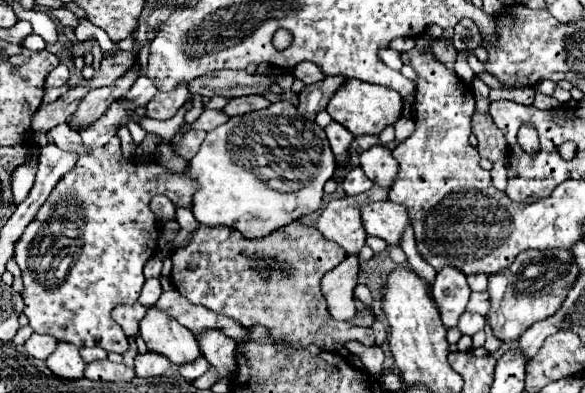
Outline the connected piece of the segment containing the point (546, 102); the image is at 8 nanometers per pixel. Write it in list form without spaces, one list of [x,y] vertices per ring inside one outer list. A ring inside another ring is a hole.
[[[537,91],[535,94],[533,106],[539,108],[540,110],[550,110],[559,108],[562,105],[558,102],[557,99],[553,98],[552,96],[547,96]]]

